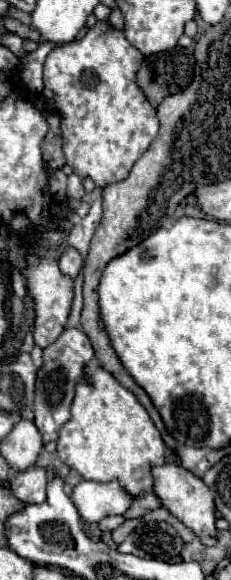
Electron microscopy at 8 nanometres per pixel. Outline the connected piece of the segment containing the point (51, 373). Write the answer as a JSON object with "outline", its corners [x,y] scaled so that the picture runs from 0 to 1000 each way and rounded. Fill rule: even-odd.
{"outline":[[[290,566],[273,576],[195,600],[186,634],[160,641],[152,666],[152,734],[169,738],[186,762],[247,759],[264,734],[307,721],[299,700],[325,683],[325,662],[359,655],[359,631],[403,621],[403,597],[377,576],[342,566]]]}

